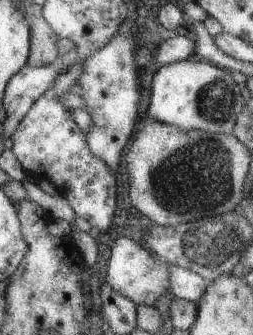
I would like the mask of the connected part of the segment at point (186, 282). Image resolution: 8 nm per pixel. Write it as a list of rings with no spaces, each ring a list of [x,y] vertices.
[[[169,263],[169,286],[176,298],[199,303],[211,284],[213,282],[204,280],[199,274]]]

